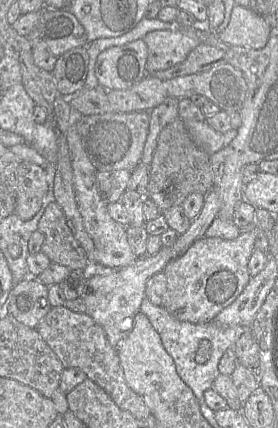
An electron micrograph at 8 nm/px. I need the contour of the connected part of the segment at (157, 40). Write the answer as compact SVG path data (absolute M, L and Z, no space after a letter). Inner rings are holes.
M178 29L151 31L143 40L148 48L147 74L178 65L202 43L196 34L186 34Z

